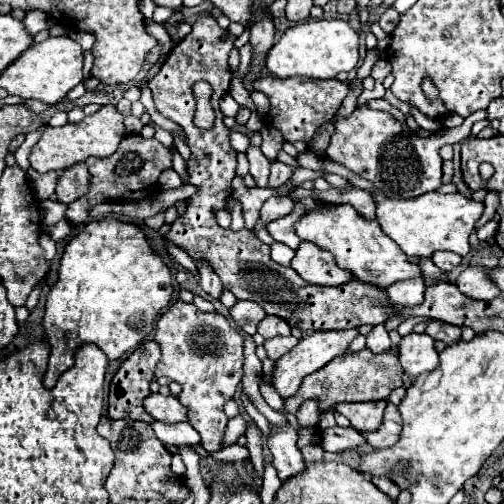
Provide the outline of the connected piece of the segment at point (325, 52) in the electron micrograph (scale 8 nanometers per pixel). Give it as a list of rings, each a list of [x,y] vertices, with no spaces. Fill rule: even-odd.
[[[310,20],[300,22],[292,28],[288,28],[278,44],[272,46],[268,52],[266,68],[270,74],[278,78],[290,78],[290,76],[308,76],[308,78],[336,78],[338,72],[350,72],[359,63],[360,38],[350,26],[338,26],[348,24],[346,20]]]

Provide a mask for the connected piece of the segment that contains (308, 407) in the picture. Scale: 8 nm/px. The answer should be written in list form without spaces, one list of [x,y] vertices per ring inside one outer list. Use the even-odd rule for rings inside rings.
[[[306,400],[296,412],[296,422],[300,428],[316,428],[320,422],[318,400]]]

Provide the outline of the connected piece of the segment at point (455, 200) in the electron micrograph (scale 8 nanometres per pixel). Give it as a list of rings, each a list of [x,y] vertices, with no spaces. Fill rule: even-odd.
[[[312,151],[300,153],[296,158],[300,162],[302,168],[310,168],[310,170],[326,170],[326,172],[334,172],[340,174],[342,178],[346,178],[352,188],[356,190],[366,190],[374,196],[376,202],[376,220],[382,226],[382,232],[388,234],[406,256],[426,256],[430,258],[436,250],[450,250],[456,252],[458,256],[466,256],[470,252],[470,242],[468,236],[474,230],[474,222],[480,218],[484,204],[482,202],[474,202],[472,198],[466,198],[462,194],[440,194],[440,192],[426,192],[418,198],[410,198],[410,200],[402,200],[402,198],[388,198],[382,194],[382,190],[378,190],[370,180],[362,180],[362,176],[358,174],[350,174],[350,170],[346,170],[340,164],[334,164],[332,160],[320,160]]]

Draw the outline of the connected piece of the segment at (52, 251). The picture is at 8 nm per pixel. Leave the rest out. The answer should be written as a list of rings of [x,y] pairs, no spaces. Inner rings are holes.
[[[41,234],[39,236],[38,241],[41,248],[44,250],[44,256],[46,260],[51,261],[56,255],[57,251],[56,242],[46,234]]]

